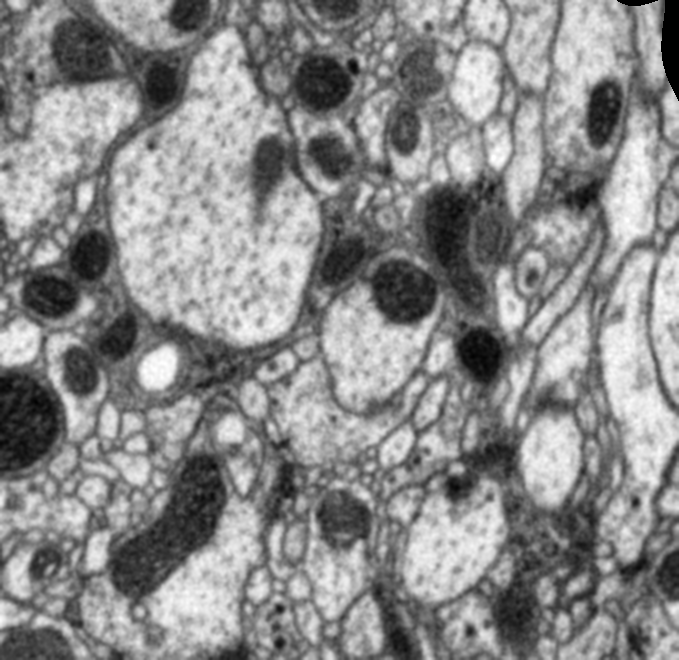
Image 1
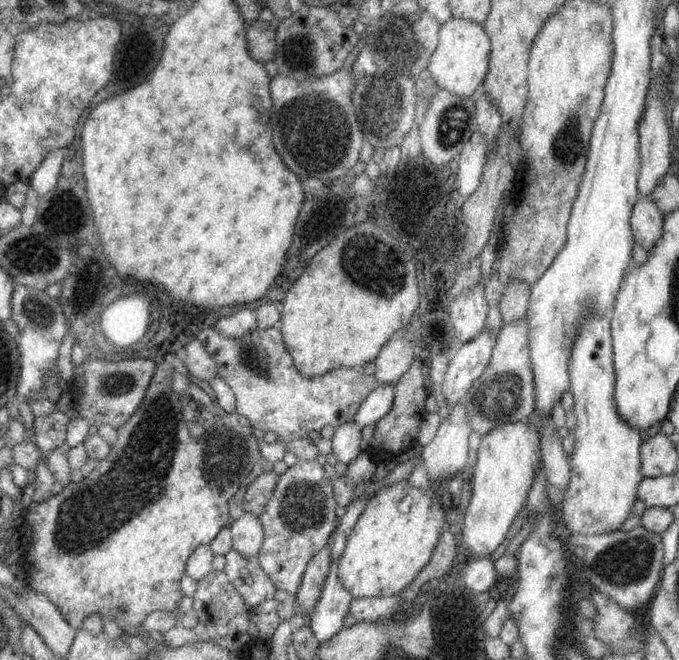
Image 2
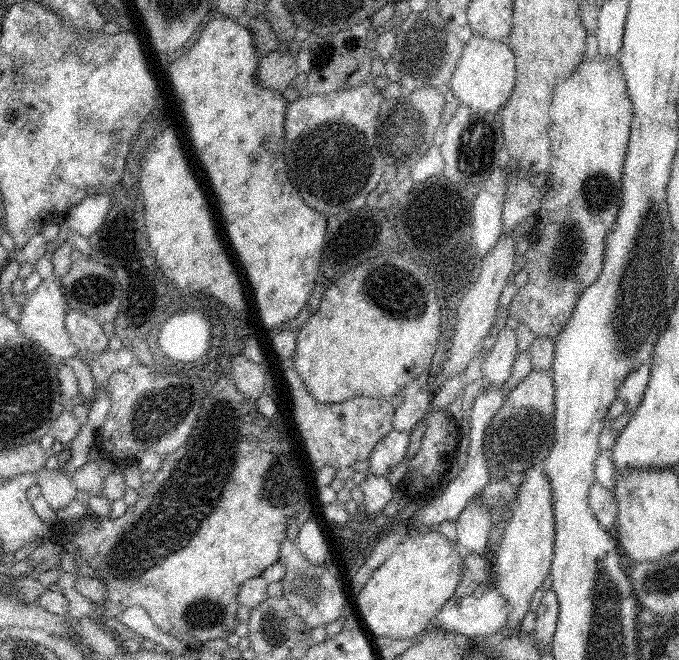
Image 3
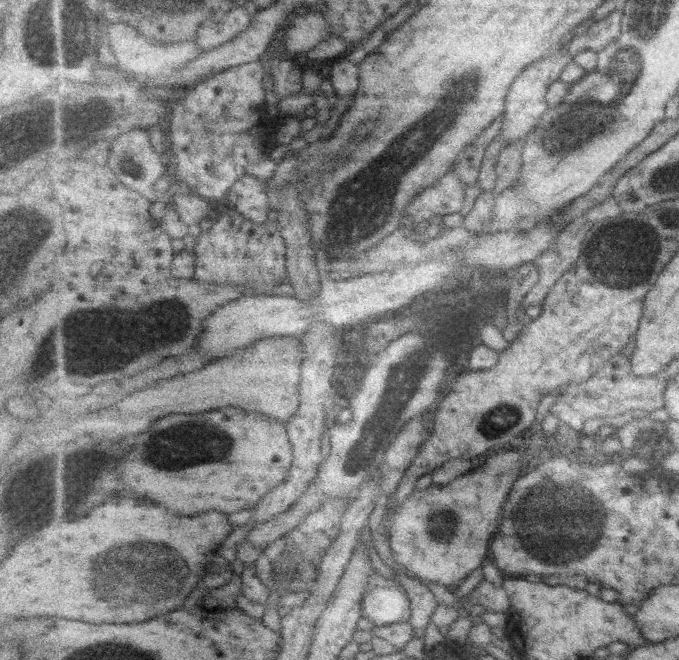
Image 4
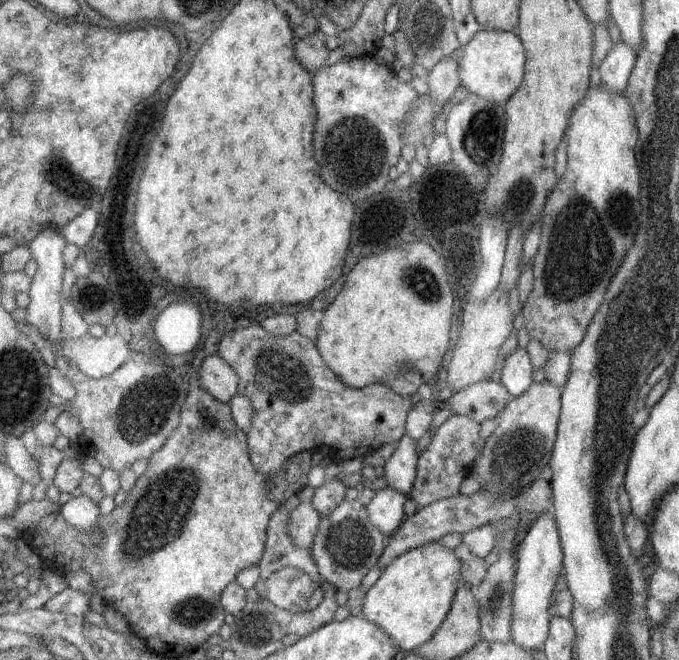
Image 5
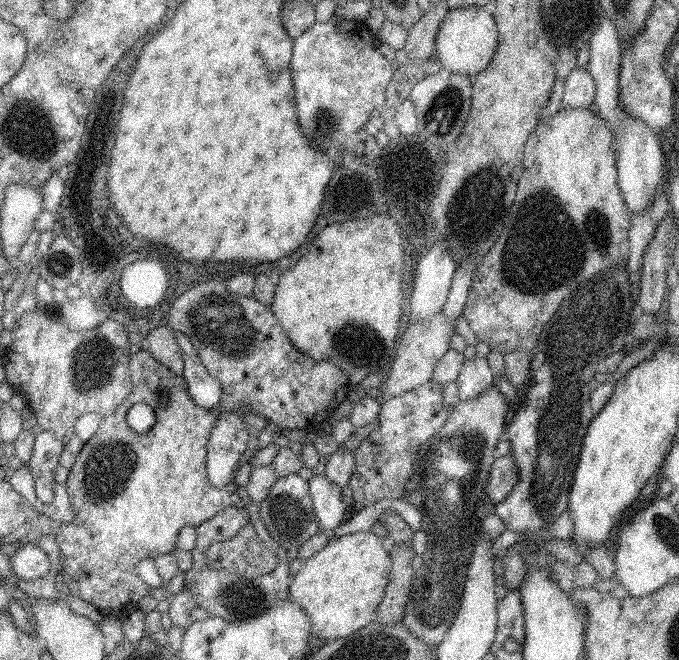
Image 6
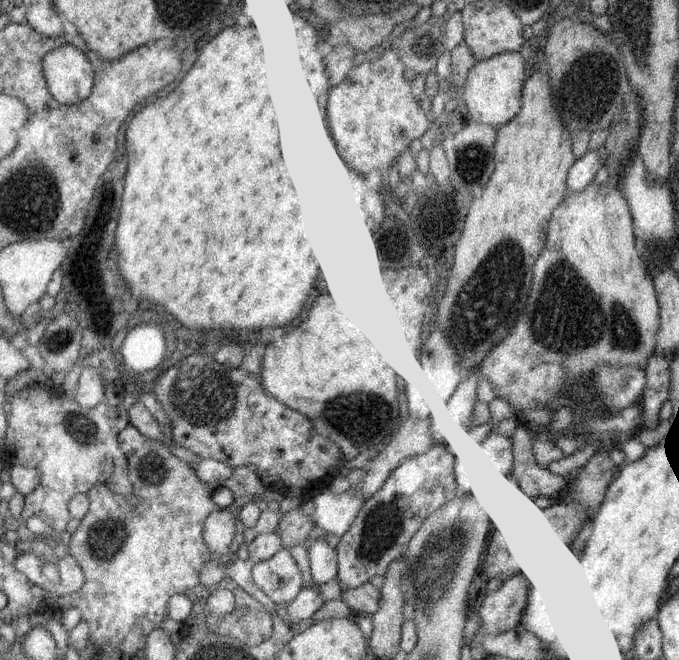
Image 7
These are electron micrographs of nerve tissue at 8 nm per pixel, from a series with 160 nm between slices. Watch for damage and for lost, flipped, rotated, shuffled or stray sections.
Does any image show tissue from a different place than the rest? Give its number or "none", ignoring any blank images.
4

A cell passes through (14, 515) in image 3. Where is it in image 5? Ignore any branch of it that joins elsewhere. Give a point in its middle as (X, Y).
(1, 487)

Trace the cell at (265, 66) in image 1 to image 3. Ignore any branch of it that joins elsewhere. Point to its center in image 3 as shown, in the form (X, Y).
(276, 68)

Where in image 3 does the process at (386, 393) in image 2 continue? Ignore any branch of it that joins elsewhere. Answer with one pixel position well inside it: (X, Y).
(387, 457)

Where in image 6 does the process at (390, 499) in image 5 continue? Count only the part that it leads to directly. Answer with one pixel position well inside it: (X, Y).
(330, 510)

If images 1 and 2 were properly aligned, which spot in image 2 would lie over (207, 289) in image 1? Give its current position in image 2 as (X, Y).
(169, 257)

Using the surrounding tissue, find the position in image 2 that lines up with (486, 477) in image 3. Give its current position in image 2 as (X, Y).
(457, 449)

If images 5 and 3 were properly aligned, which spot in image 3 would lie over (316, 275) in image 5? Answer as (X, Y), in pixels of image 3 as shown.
(296, 283)

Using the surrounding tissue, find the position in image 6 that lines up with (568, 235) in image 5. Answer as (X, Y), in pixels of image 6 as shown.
(528, 223)

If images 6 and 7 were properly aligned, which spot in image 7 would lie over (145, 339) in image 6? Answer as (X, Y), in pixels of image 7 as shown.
(133, 419)

